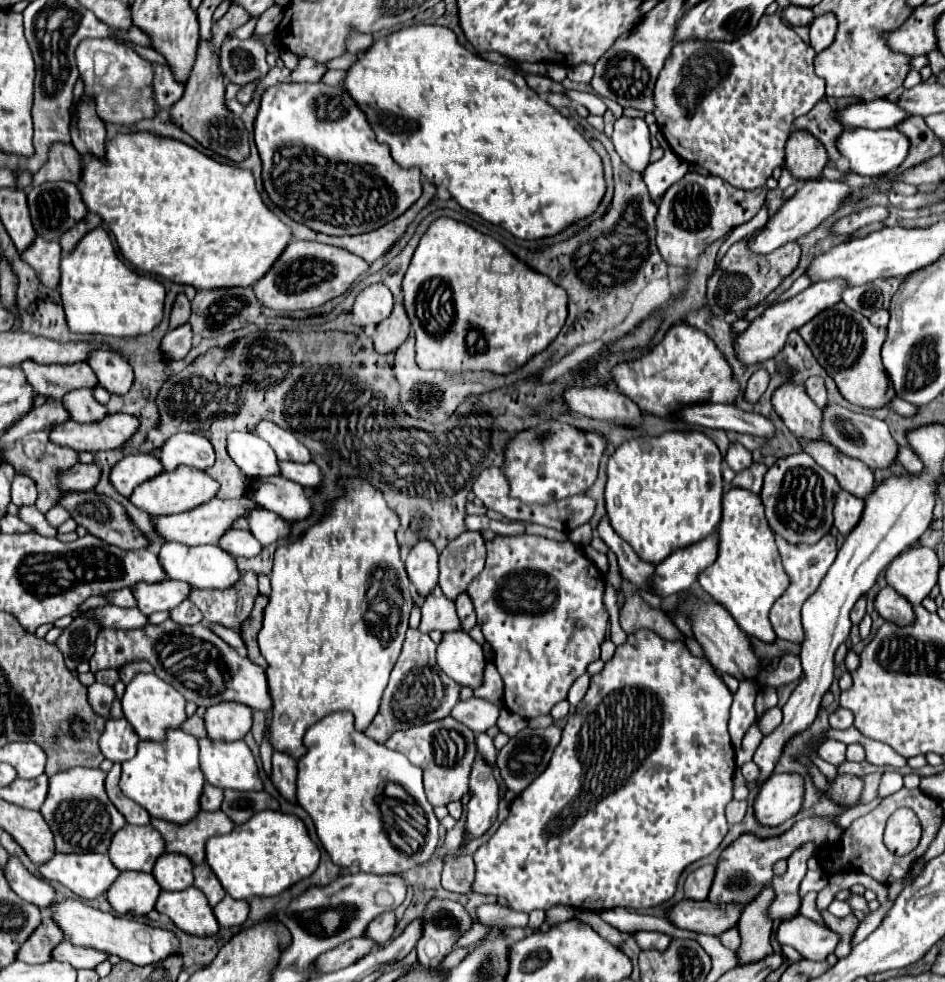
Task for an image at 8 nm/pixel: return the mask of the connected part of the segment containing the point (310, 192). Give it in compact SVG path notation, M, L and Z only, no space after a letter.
M277 84L261 96L255 118L255 146L263 162L263 184L271 202L291 220L331 236L355 236L371 232L401 216L421 196L419 168L401 168L389 154L387 144L379 144L353 98L341 86L327 84Z

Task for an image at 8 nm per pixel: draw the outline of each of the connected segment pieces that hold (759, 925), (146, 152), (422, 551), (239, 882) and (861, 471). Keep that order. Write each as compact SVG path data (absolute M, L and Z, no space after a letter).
M767 886L749 906L743 908L737 924L741 946L735 952L739 966L755 960L765 960L767 956L773 954L773 946L769 940L773 930L773 920L769 918L767 912L773 900L775 900L775 892L771 886Z
M119 132L115 138L111 138L105 144L105 158L97 158L93 154L85 154L81 164L81 196L89 208L89 212L95 212L103 218L103 222L109 226L109 230L113 232L117 246L121 250L121 254L141 272L147 274L157 274L161 278L167 278L171 282L177 284L191 284L197 290L203 288L227 288L227 286L253 286L269 268L271 264L279 258L279 254L283 252L283 248L287 246L287 242L291 240L291 230L289 226L285 226L261 200L259 192L255 190L255 182L253 182L253 174L249 170L231 166L231 164L221 164L209 156L205 156L203 152L195 150L193 146L175 140L175 138L165 138L153 132L133 132L133 134L125 134Z
M419 538L417 544L411 548L405 560L407 574L415 584L417 594L427 596L429 590L437 586L437 572L439 572L439 554L437 548L429 544L429 540Z
M273 810L257 812L231 834L207 840L207 864L217 874L225 892L235 900L279 896L293 884L309 878L319 866L319 848L309 838L301 818Z
M799 440L799 444L803 446L803 452L813 456L813 460L821 464L821 468L833 474L839 480L841 488L845 488L847 492L865 498L875 488L871 468L867 468L867 464L863 464L861 460L843 456L843 452L839 452L827 440L817 440L815 444L811 444L809 440Z

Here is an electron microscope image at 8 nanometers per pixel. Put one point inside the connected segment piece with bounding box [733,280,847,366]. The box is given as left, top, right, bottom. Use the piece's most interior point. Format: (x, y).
(765, 336)

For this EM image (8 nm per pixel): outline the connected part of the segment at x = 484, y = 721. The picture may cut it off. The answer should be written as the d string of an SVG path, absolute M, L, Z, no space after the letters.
M471 696L467 700L459 700L455 704L455 708L451 710L451 716L455 720L459 720L461 724L469 726L473 732L485 732L487 728L497 724L499 718L499 706L485 700L485 698L477 698Z

